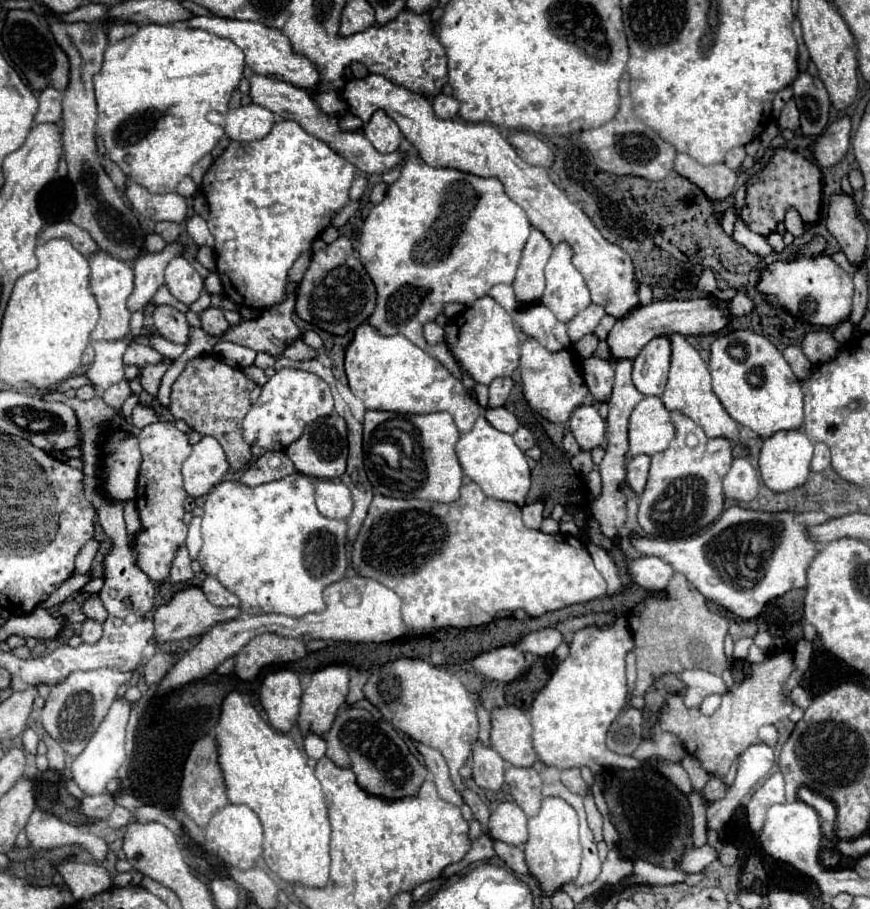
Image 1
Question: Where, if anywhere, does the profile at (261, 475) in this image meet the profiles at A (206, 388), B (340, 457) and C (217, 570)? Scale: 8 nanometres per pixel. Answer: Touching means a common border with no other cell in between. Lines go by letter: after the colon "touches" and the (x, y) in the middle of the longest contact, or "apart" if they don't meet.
A: touches (246, 466)
B: touches (290, 460)
C: touches (266, 482)

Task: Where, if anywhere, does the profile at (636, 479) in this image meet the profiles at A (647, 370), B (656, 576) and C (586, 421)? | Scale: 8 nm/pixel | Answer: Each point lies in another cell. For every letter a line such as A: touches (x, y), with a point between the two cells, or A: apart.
A: apart
B: apart
C: apart

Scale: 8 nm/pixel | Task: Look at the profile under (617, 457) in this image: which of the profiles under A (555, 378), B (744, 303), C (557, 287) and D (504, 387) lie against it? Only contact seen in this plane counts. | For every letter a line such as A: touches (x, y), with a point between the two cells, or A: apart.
A: apart
B: apart
C: apart
D: apart

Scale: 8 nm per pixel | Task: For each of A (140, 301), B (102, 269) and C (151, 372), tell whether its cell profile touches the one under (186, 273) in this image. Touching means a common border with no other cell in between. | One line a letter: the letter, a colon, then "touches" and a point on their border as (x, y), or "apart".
A: touches (167, 265)
B: apart
C: apart

